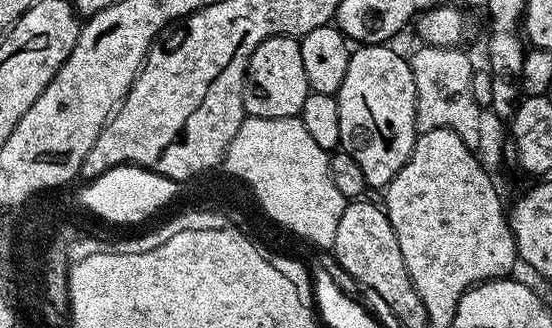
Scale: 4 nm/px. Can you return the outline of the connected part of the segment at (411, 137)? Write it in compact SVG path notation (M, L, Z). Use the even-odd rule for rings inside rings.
M388 44L363 45L354 48L349 55L347 75L343 75L343 83L335 94L339 103L339 135L340 148L349 152L351 160L357 164L359 172L365 176L369 185L384 187L398 173L413 154L413 145L417 142L417 96L415 95L415 79L411 75L408 60L400 57Z

